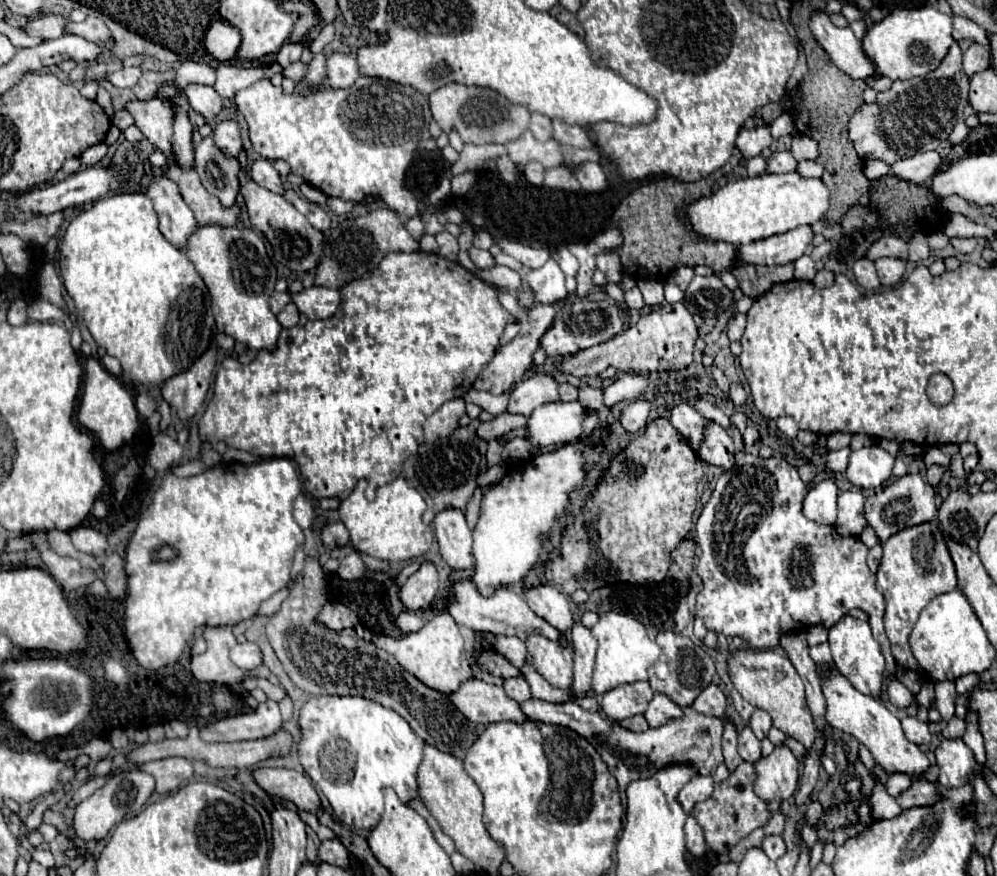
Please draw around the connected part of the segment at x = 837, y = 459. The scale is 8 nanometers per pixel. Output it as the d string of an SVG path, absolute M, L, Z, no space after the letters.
M844 447L840 451L828 451L826 467L836 473L844 473L848 467L848 457L850 457L850 447Z

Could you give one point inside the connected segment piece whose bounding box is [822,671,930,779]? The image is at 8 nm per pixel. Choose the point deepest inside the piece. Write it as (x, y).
(868, 720)

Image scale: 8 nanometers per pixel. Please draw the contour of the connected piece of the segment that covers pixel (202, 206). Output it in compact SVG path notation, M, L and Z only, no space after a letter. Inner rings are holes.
M168 165L166 175L174 179L180 187L180 193L186 201L186 205L194 211L200 225L238 225L240 223L240 207L224 207L218 197L210 195L204 185L200 183L200 177L194 169L182 171L178 165Z

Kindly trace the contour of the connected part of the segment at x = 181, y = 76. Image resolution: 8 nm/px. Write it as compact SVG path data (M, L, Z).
M184 59L180 67L176 69L176 85L184 89L190 83L202 83L202 85L214 85L216 71L208 64Z

